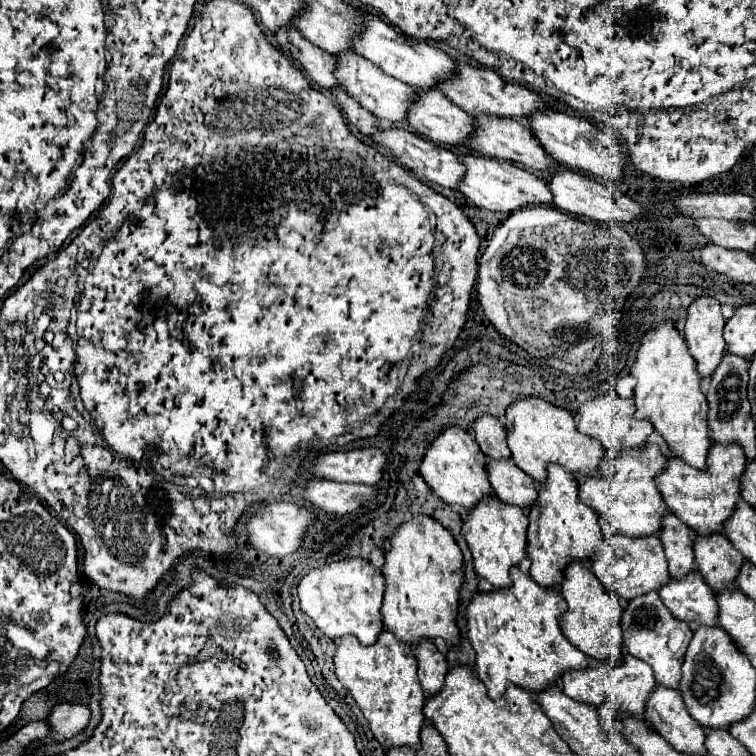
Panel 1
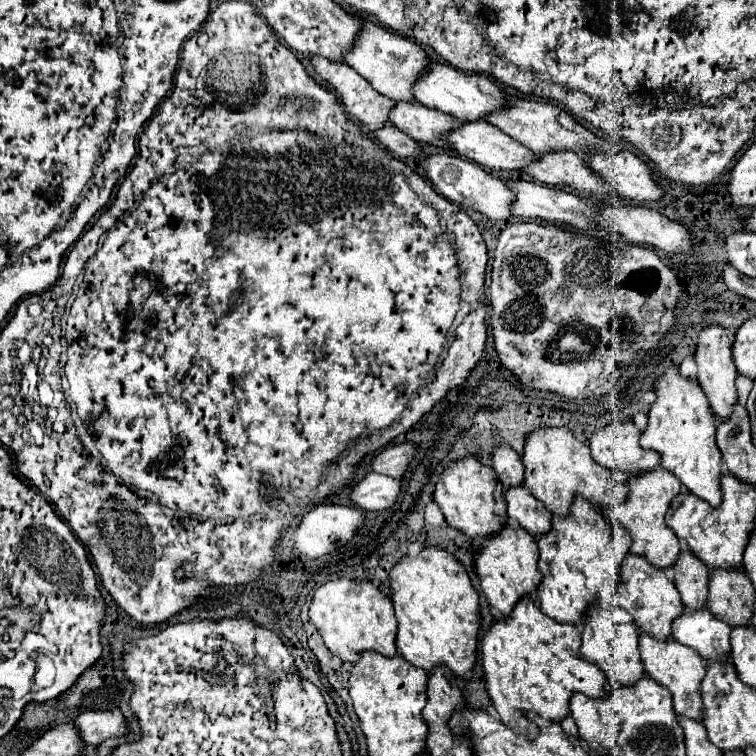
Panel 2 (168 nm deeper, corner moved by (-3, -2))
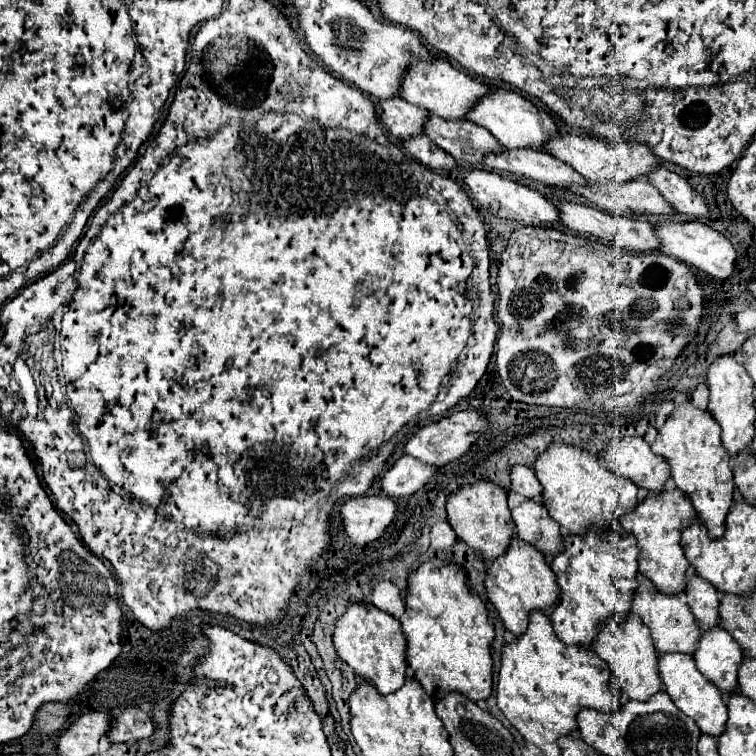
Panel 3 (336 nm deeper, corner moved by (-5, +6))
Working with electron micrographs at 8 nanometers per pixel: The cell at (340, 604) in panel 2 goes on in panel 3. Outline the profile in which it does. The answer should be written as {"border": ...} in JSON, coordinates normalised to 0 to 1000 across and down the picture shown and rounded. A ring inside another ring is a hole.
{"border":[[[471,796],[460,799],[458,810],[447,815],[442,828],[442,854],[447,868],[481,899],[489,899],[500,915],[516,918],[534,905],[540,878],[537,878],[537,847],[529,831],[529,820],[519,812],[503,807],[495,799]]]}

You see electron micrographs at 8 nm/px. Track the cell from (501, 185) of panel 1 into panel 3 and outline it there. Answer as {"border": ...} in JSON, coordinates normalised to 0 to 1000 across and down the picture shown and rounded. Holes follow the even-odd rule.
{"border":[[[741,265],[735,270],[738,278],[738,288],[741,294],[767,310],[783,310],[791,315],[799,315],[804,320],[810,320],[817,328],[828,328],[831,333],[865,333],[873,328],[865,304],[857,294],[847,294],[847,291],[836,291],[831,286],[812,286],[802,278],[786,275],[786,272],[775,272],[775,270],[765,270],[765,267],[754,267],[754,265]]]}

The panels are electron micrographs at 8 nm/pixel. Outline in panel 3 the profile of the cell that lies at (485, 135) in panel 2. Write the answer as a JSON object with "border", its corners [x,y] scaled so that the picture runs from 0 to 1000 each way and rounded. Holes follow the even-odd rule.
{"border":[[[667,196],[664,201],[648,201],[640,206],[640,220],[659,228],[698,233],[717,243],[738,246],[738,249],[775,243],[772,235],[759,222],[728,206],[725,201],[714,201],[704,196],[680,196],[680,198]]]}

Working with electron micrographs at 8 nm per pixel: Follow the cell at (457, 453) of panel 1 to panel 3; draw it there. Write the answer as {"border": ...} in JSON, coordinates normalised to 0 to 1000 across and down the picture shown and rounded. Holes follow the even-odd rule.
{"border":[[[630,635],[624,640],[608,643],[593,656],[590,677],[595,696],[601,698],[606,712],[614,714],[622,725],[635,728],[640,741],[653,741],[656,735],[661,735],[680,709],[680,688],[672,672],[669,651],[651,635]]]}

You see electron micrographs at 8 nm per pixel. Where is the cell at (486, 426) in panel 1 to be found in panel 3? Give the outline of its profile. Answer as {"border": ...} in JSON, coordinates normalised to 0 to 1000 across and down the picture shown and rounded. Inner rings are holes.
{"border":[[[690,614],[677,616],[675,635],[677,635],[677,648],[690,653],[693,659],[712,659],[714,651],[717,651],[714,638],[706,630],[706,622],[698,619],[698,616],[690,616]]]}

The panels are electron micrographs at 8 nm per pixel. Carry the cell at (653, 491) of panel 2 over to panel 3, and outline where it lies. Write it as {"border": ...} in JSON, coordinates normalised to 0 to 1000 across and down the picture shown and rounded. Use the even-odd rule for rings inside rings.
{"border":[[[881,640],[876,651],[857,651],[854,659],[831,680],[820,685],[820,693],[828,704],[839,706],[844,714],[847,735],[847,757],[860,765],[873,783],[881,786],[897,786],[907,778],[907,754],[910,754],[910,741],[905,738],[902,722],[899,722],[899,698],[918,685],[918,672],[915,664],[910,661],[907,653],[902,653],[899,646],[892,640]]]}

